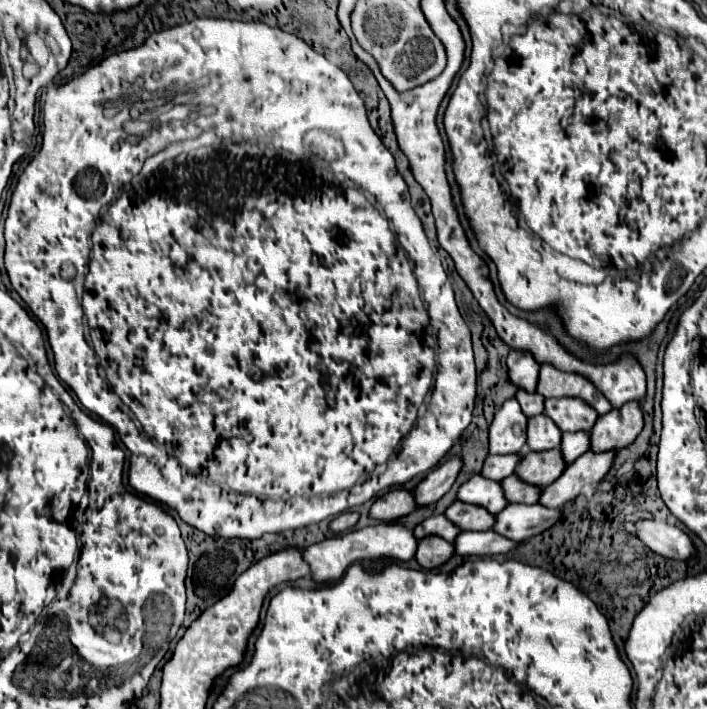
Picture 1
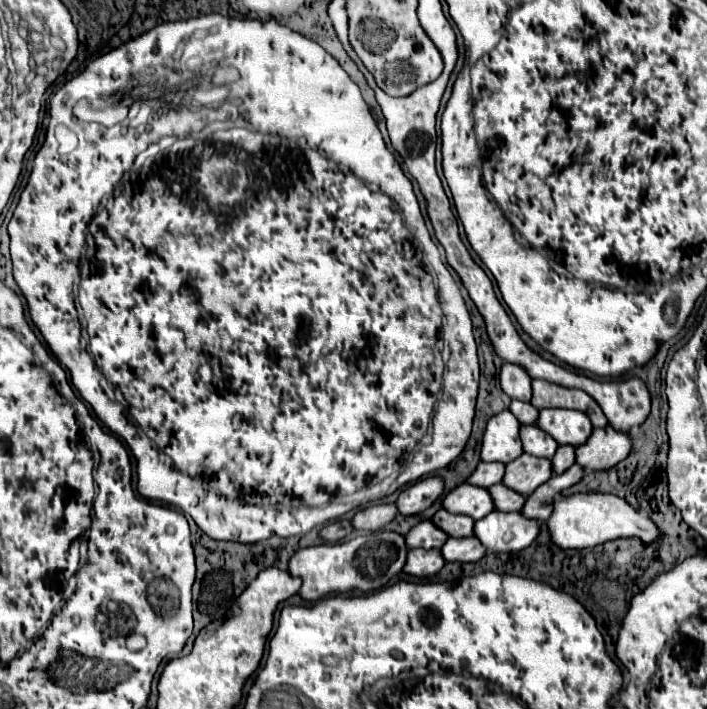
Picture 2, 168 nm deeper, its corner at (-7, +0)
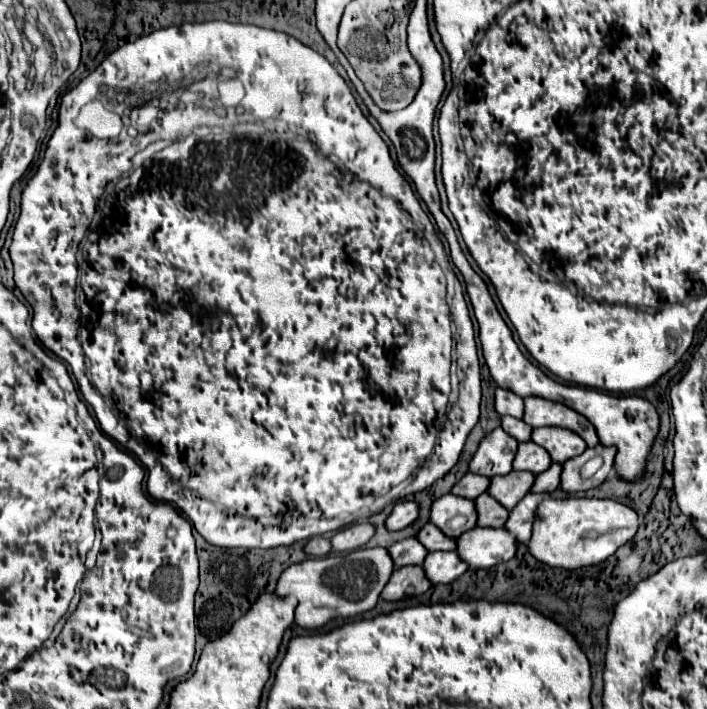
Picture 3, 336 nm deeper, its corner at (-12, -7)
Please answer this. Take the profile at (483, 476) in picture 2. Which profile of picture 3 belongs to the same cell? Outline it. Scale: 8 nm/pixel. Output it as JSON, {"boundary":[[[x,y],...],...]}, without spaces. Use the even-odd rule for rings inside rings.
{"boundary":[[[466,473],[464,479],[460,479],[460,481],[450,489],[450,493],[474,501],[478,495],[482,495],[482,493],[488,489],[488,485],[490,485],[490,479],[488,479],[488,477],[480,477],[480,475]]]}

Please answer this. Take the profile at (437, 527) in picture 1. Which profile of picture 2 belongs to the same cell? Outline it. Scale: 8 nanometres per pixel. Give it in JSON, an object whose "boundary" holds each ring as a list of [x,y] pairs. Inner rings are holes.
{"boundary":[[[431,520],[419,522],[411,532],[407,534],[407,548],[441,548],[443,542],[447,542],[447,534],[433,526]]]}

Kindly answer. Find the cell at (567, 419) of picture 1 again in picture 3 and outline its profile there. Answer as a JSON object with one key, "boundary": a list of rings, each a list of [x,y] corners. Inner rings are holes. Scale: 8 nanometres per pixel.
{"boundary":[[[540,427],[532,431],[532,441],[544,447],[554,463],[564,463],[570,457],[582,455],[586,443],[572,431],[560,427]]]}

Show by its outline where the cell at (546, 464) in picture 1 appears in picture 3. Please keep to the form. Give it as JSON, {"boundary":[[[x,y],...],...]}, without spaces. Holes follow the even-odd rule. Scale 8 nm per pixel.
{"boundary":[[[512,471],[508,475],[496,475],[490,479],[488,495],[500,501],[502,507],[512,509],[532,487],[534,475],[528,471]]]}

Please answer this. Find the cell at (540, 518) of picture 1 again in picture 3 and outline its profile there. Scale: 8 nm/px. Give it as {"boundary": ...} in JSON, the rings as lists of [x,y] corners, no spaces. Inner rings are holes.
{"boundary":[[[476,527],[476,529],[470,529],[468,533],[462,533],[460,539],[456,539],[456,553],[462,557],[462,561],[468,561],[470,569],[490,569],[490,567],[514,557],[516,539],[506,529]]]}

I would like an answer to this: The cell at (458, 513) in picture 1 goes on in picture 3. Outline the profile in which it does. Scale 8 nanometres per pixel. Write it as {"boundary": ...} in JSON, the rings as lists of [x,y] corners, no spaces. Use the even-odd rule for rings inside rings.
{"boundary":[[[426,523],[418,533],[416,539],[428,549],[428,551],[454,551],[456,549],[456,539],[446,537],[436,525]]]}

